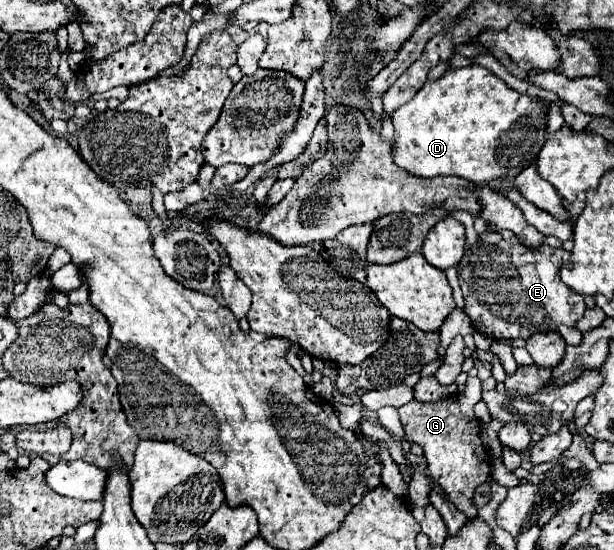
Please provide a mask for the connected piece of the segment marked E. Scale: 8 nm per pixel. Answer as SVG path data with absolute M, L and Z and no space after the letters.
M516 237L496 245L478 245L470 263L458 273L466 299L464 311L476 331L496 339L528 339L538 331L556 331L562 323L574 327L584 315L584 299L560 281L560 265L568 259L568 251L552 249L546 243L540 249L530 249Z

